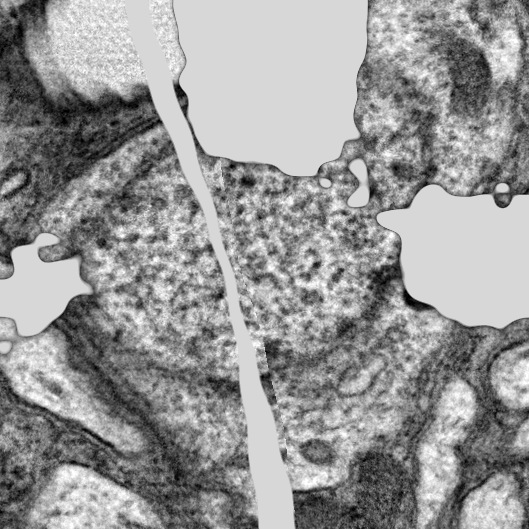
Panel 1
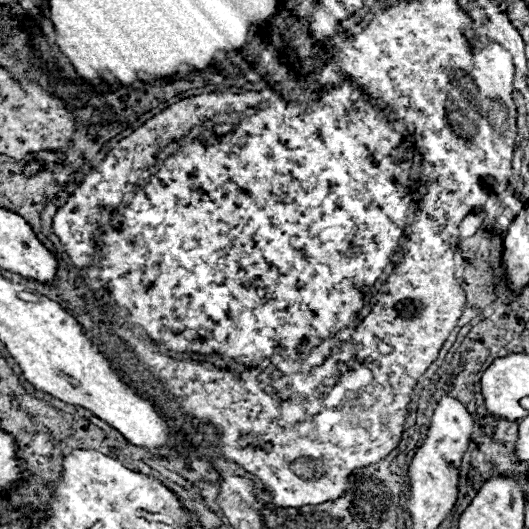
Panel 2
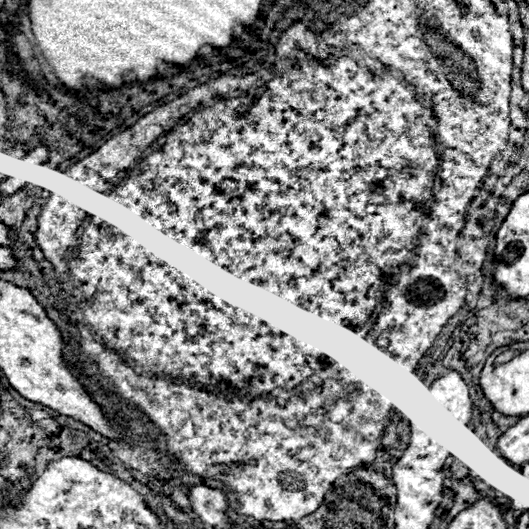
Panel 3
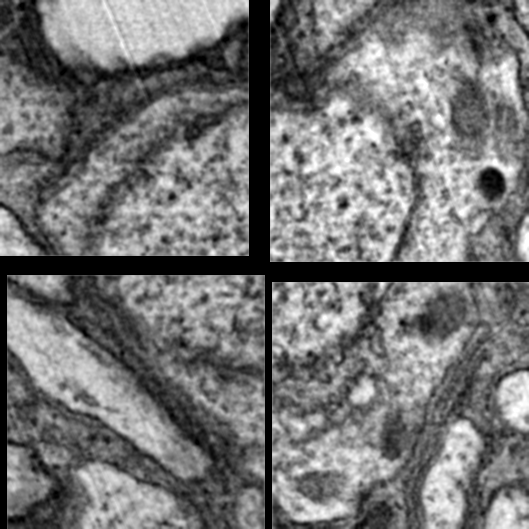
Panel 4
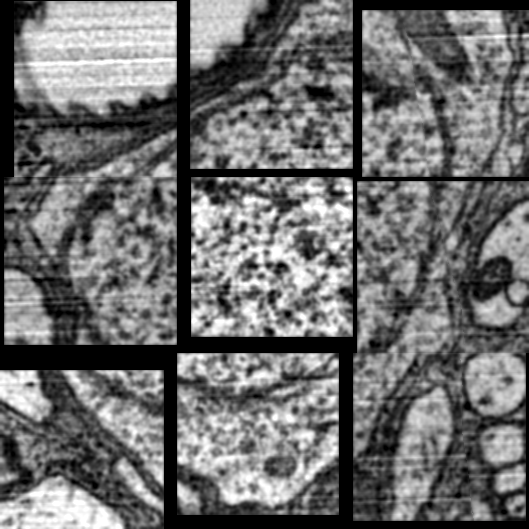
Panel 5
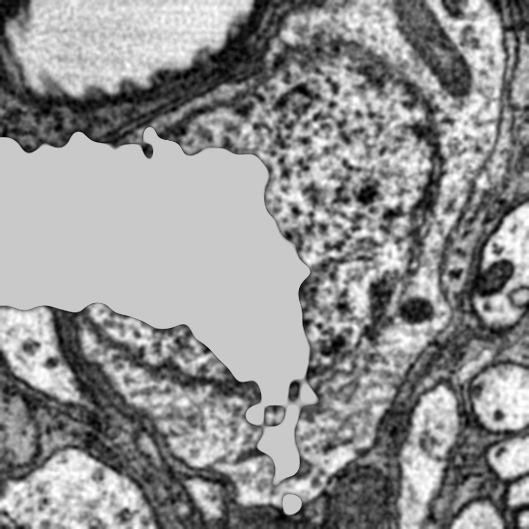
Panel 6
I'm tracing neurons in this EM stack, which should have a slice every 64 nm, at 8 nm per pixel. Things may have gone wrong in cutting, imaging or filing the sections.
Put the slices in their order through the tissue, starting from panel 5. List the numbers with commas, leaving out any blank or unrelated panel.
5, 6, 3, 1, 2, 4

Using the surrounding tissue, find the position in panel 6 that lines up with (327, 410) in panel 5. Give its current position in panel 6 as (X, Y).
(339, 413)

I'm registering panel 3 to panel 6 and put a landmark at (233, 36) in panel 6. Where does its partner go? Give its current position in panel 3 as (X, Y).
(240, 24)

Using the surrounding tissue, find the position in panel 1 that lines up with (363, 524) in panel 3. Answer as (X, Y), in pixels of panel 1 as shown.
(384, 496)

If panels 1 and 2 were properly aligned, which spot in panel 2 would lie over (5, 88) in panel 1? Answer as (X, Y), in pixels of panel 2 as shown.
(14, 74)

